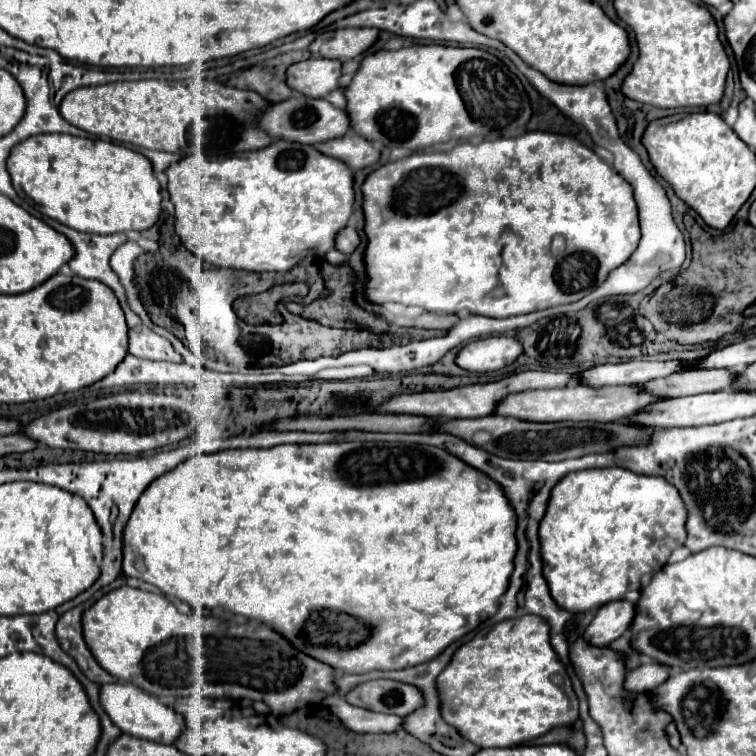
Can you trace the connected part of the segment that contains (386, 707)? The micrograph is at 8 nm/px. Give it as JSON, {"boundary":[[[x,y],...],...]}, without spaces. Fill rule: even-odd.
{"boundary":[[[370,680],[356,686],[346,700],[352,706],[368,708],[374,712],[392,712],[396,716],[408,716],[424,704],[418,688],[396,680]]]}

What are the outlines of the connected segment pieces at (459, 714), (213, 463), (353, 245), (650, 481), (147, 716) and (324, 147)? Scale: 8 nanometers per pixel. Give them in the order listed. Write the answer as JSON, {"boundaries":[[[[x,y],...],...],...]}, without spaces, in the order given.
{"boundaries":[[[[518,616],[494,624],[488,632],[478,630],[470,642],[454,652],[452,662],[438,676],[438,690],[442,698],[442,718],[480,748],[524,744],[554,728],[572,726],[578,720],[578,698],[572,690],[572,680],[552,650],[548,622],[540,620],[540,616]]],[[[341,441],[330,442],[330,444],[280,444],[274,448],[262,448],[262,450],[224,450],[224,452],[216,452],[216,454],[198,454],[198,456],[188,458],[184,464],[178,464],[172,472],[164,474],[160,480],[154,480],[150,484],[150,488],[144,490],[144,496],[140,496],[140,504],[136,504],[136,512],[132,512],[126,534],[124,534],[122,570],[124,570],[124,574],[128,574],[132,578],[142,578],[148,584],[158,586],[162,592],[166,592],[170,596],[178,596],[180,600],[190,602],[190,606],[194,606],[194,608],[198,604],[202,604],[206,608],[222,606],[234,614],[262,620],[262,622],[274,626],[276,632],[282,632],[284,636],[288,636],[288,640],[292,640],[292,644],[296,644],[296,648],[302,648],[302,652],[308,652],[312,658],[316,658],[324,664],[330,664],[334,670],[342,670],[342,672],[350,672],[350,674],[366,674],[372,670],[404,670],[404,668],[410,668],[410,666],[436,658],[446,646],[460,640],[468,632],[476,630],[498,608],[498,600],[508,590],[508,580],[510,580],[510,574],[514,568],[514,556],[516,556],[516,512],[512,510],[510,500],[504,496],[506,494],[500,488],[500,484],[494,482],[490,476],[464,464],[460,458],[456,458],[450,452],[436,448],[436,446],[416,446],[416,444],[404,444],[404,442]]],[[[346,226],[340,236],[336,236],[336,250],[344,252],[344,254],[352,254],[356,248],[360,246],[360,236],[356,232],[356,228]]],[[[598,468],[598,470],[580,470],[580,472],[572,472],[568,474],[564,480],[560,480],[560,484],[556,484],[556,490],[552,490],[546,514],[542,518],[540,524],[540,540],[542,540],[542,564],[544,564],[544,578],[548,582],[550,594],[552,598],[558,602],[558,606],[562,606],[564,610],[570,610],[574,614],[580,612],[588,612],[588,610],[596,610],[606,602],[612,600],[620,600],[624,598],[624,594],[628,590],[640,590],[642,588],[642,578],[658,572],[670,558],[670,554],[676,548],[682,548],[686,544],[688,538],[688,530],[686,530],[686,520],[688,520],[688,510],[684,500],[680,498],[680,492],[676,490],[674,484],[670,484],[666,478],[660,476],[644,476],[644,474],[634,474],[630,470],[624,468]]],[[[104,684],[100,688],[100,702],[104,710],[108,712],[108,716],[112,718],[112,722],[124,734],[132,734],[136,738],[146,738],[146,740],[162,742],[162,744],[174,744],[186,730],[186,722],[182,714],[178,714],[172,706],[162,704],[158,698],[154,698],[152,694],[132,684]]],[[[354,132],[336,140],[328,140],[328,144],[320,144],[316,148],[326,156],[344,160],[352,170],[368,168],[380,160],[380,150],[376,150],[372,142]]]]}

